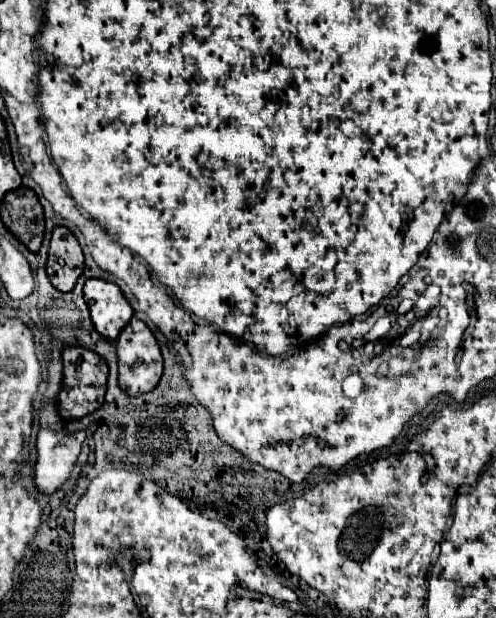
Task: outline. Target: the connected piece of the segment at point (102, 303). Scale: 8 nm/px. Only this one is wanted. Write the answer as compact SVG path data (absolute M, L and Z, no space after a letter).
M87 279L85 281L85 301L89 301L91 319L95 329L115 341L121 329L131 321L133 309L127 303L119 285L103 279Z

